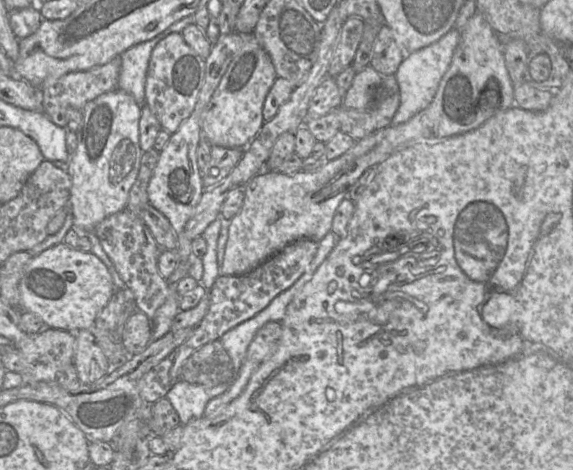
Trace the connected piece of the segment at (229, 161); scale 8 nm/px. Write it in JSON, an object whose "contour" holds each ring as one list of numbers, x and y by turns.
{"contour":[[211,146,211,158,200,171,205,189,210,189,226,178,242,159,244,149]]}

